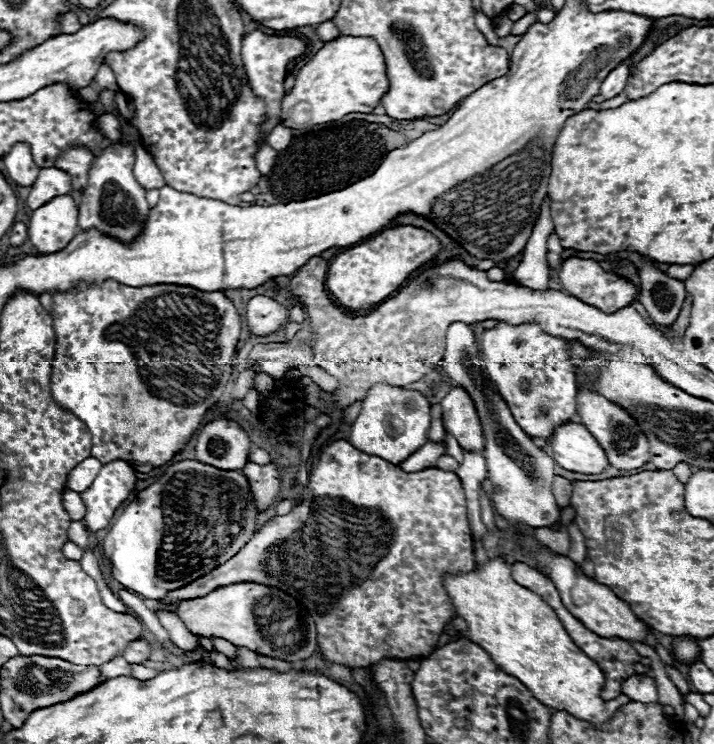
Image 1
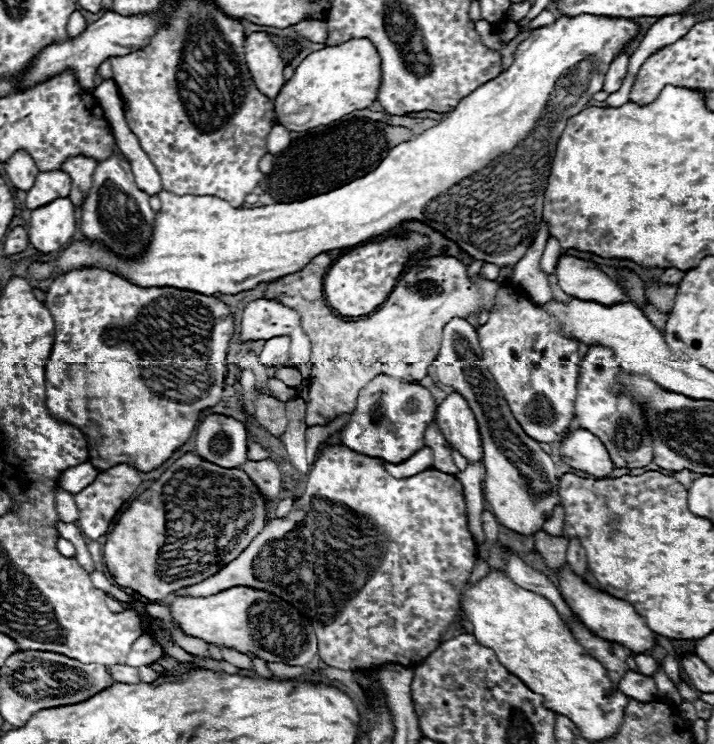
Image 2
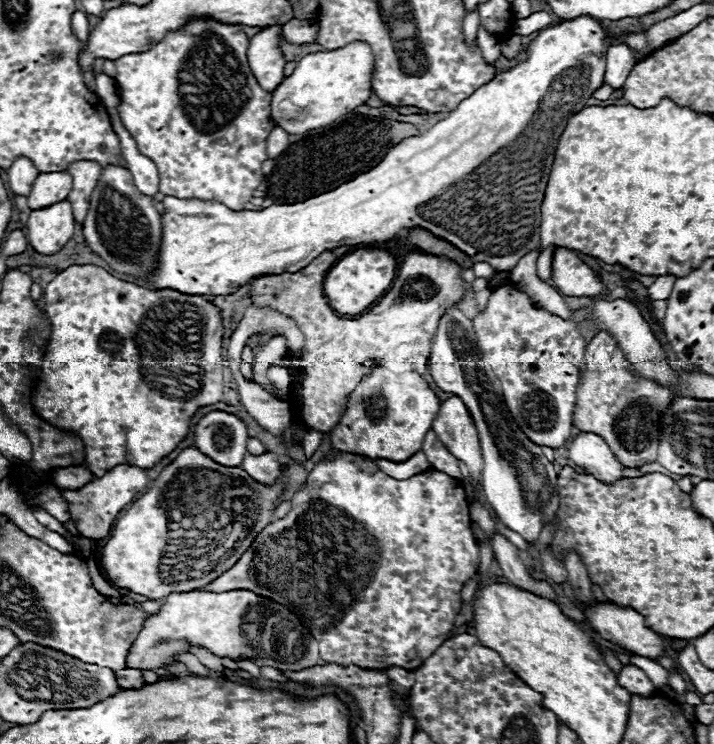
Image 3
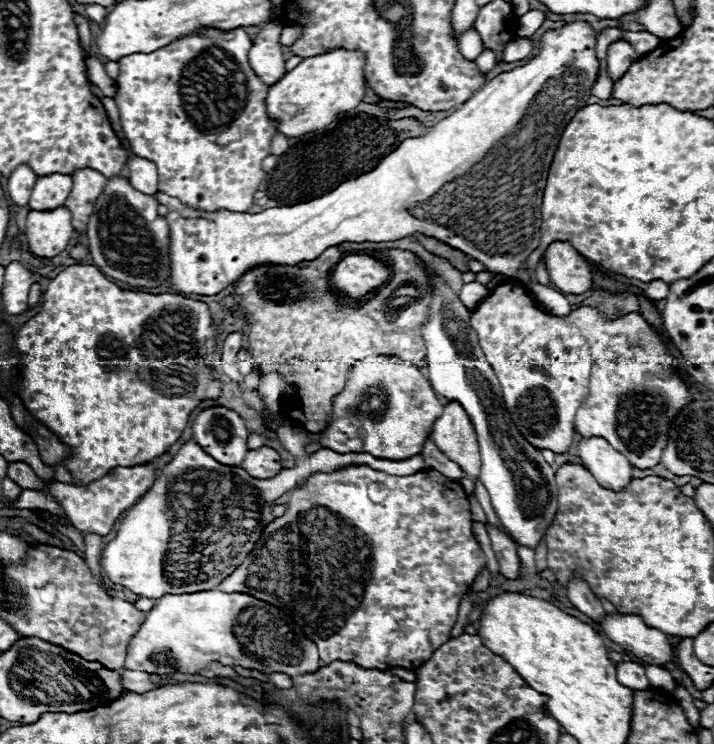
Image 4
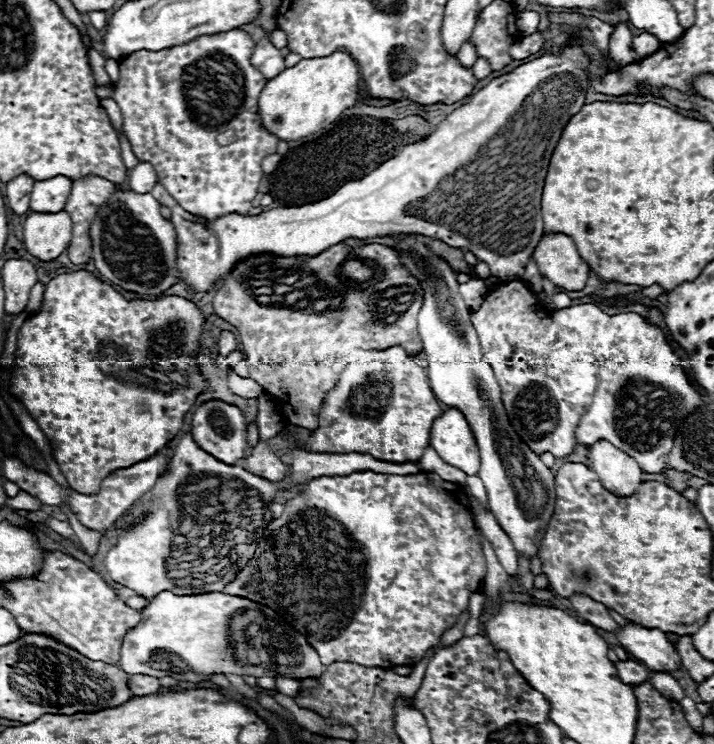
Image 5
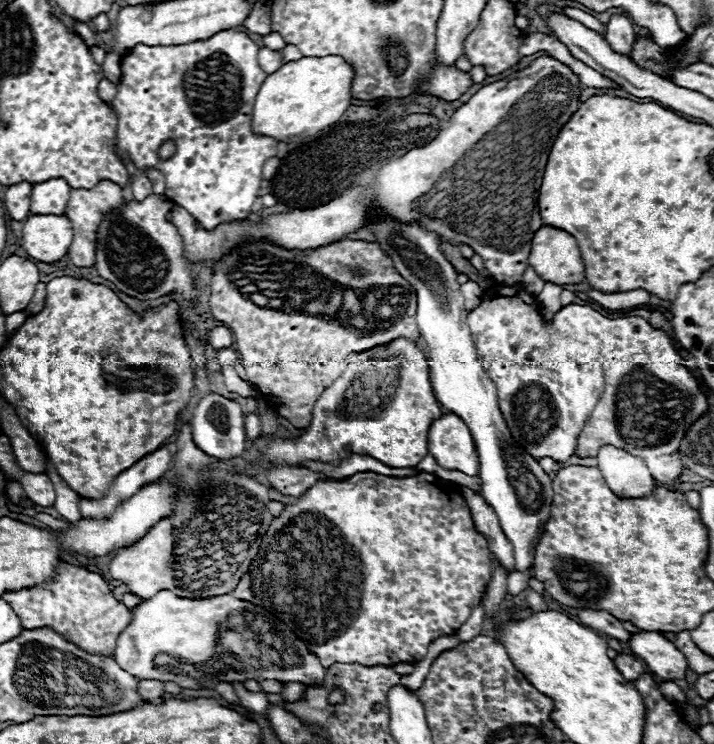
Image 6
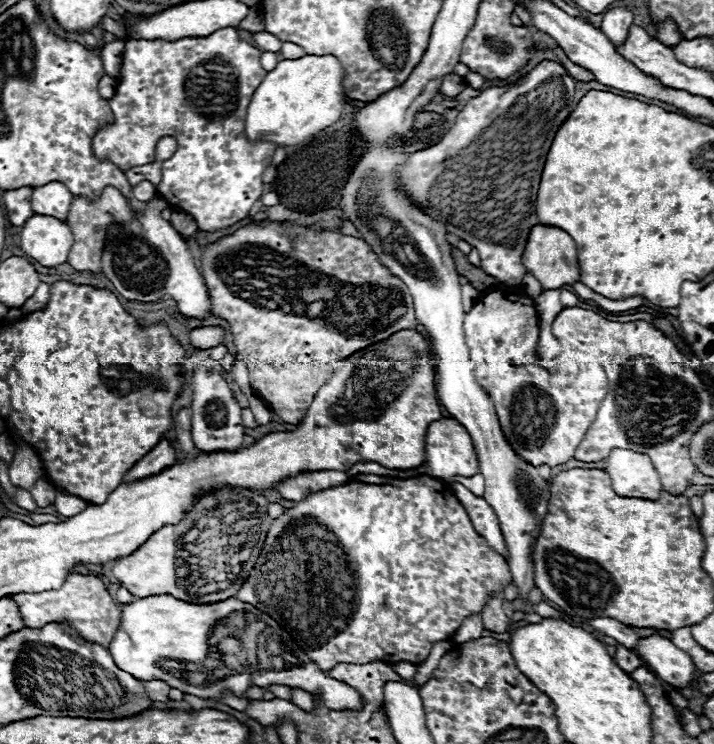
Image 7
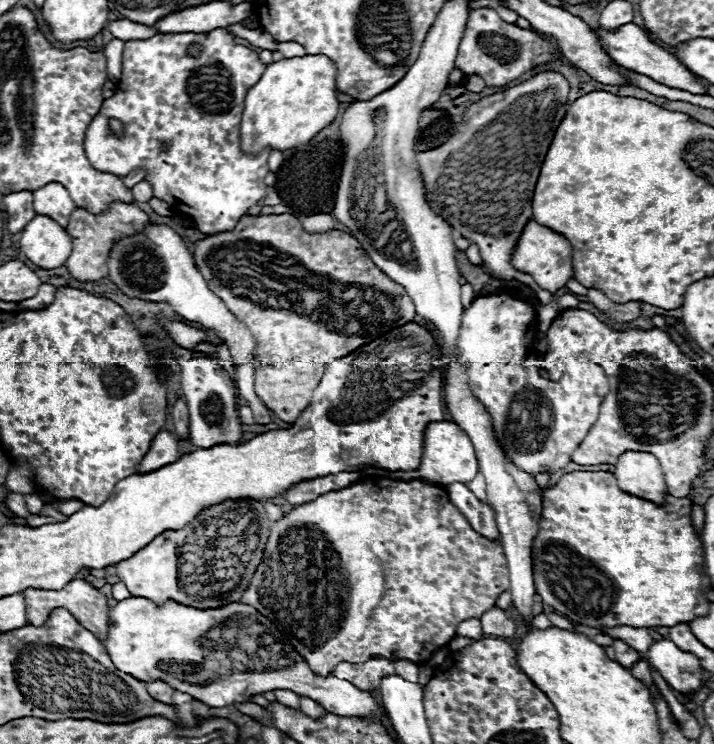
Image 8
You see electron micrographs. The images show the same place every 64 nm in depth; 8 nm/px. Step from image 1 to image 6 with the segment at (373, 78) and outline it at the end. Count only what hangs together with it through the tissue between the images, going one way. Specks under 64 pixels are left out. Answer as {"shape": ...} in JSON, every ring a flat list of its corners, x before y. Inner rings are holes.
{"shape":[[304,56,294,62,284,62,274,74,268,74,262,82,254,106,252,106,252,132,260,136,270,136,278,142,300,142,322,128,340,120,340,116,350,106,350,82,352,82,352,68,340,56]]}

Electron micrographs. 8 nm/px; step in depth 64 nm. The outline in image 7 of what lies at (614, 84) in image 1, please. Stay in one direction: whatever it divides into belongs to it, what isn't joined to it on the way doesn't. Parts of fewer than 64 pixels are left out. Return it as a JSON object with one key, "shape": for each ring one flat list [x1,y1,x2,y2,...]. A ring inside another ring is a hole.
{"shape":[[614,6,604,12,600,30,610,38,612,44,622,44,628,36,628,28,632,24,634,12,628,6]]}

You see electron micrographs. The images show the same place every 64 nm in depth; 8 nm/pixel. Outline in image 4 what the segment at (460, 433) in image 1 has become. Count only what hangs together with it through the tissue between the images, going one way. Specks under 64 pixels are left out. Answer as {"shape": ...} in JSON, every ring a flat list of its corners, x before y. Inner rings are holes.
{"shape":[[448,402,444,406,442,416,434,422,430,438,434,438,434,444,446,458,452,462,458,462,458,466,470,476,470,494,474,490,472,478,480,476,480,452,478,452,478,440,474,434,474,426,462,410,458,402]]}

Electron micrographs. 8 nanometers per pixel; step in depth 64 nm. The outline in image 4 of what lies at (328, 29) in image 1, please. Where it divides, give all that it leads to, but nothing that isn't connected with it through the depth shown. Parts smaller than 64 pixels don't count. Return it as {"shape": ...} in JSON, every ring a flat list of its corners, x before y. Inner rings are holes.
{"shape":[[284,26,282,32,280,32,280,44,282,44,282,46,290,46,298,36,300,36,300,30,298,30,298,28,294,28,294,26]]}

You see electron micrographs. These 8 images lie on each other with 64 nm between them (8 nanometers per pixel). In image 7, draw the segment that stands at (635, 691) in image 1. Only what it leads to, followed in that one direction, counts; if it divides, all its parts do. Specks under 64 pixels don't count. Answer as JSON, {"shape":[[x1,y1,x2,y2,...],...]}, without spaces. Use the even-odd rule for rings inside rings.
{"shape":[[622,644,616,646,616,656,614,656,614,660,616,660,616,664,618,664,624,672,628,672,628,674,634,672,638,666,642,666,640,656,638,656,634,650,630,650,630,648,622,646]]}

